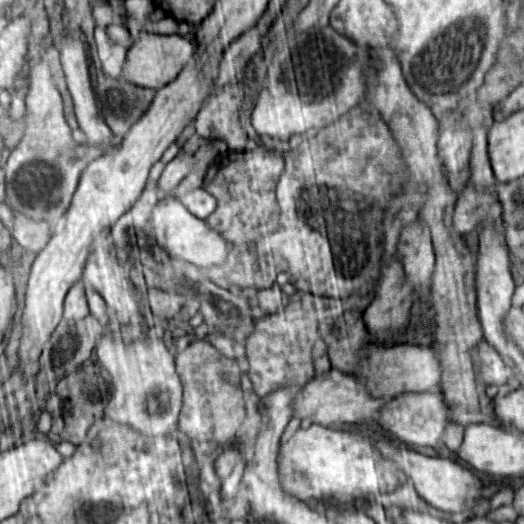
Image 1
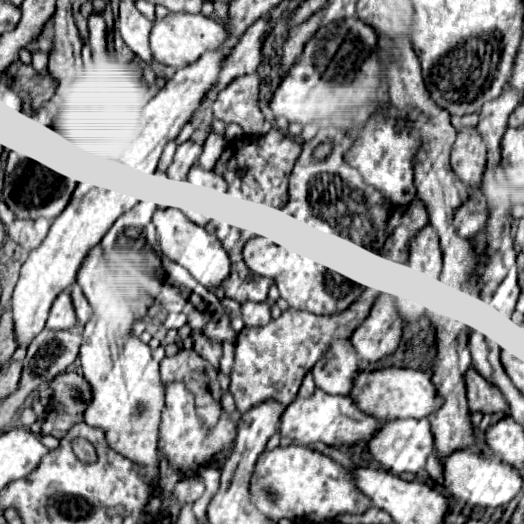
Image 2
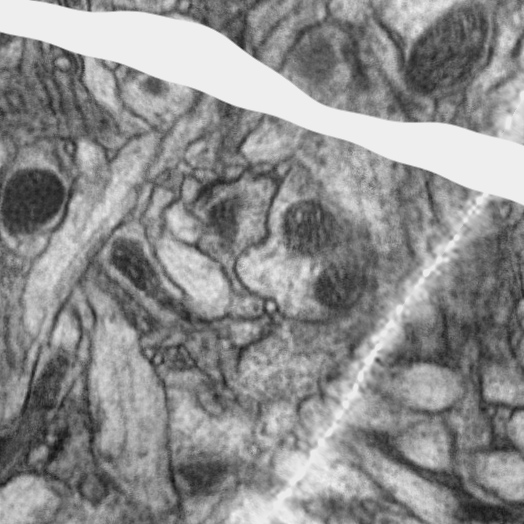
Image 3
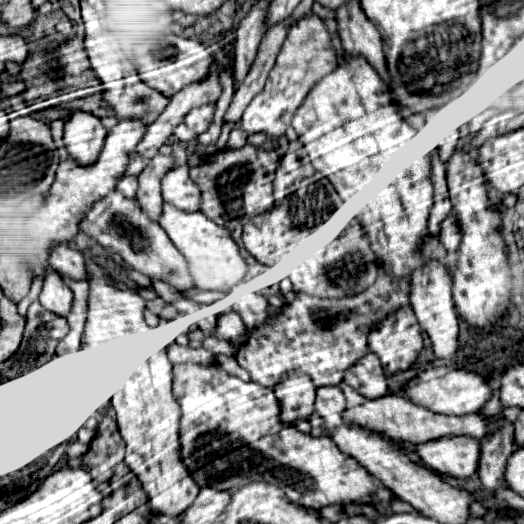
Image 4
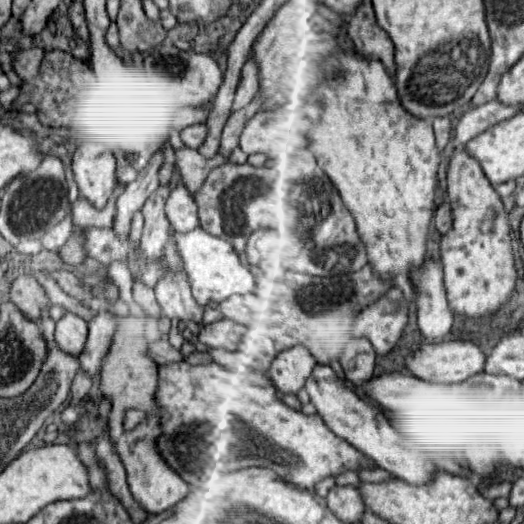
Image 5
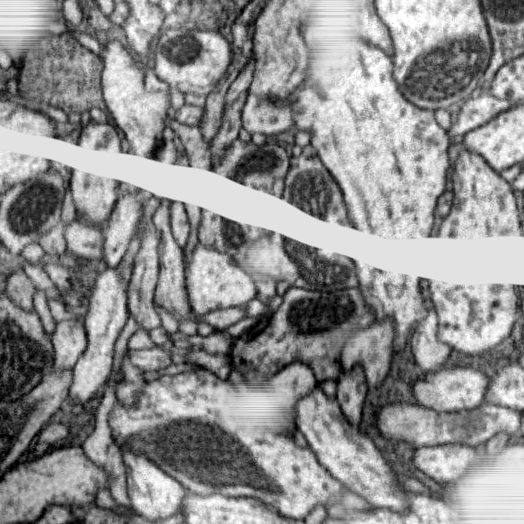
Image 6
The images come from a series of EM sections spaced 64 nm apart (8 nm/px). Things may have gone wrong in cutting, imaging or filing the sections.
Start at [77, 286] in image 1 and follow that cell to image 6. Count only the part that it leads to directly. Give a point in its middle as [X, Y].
[69, 340]

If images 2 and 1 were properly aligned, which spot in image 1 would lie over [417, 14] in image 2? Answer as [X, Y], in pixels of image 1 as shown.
[393, 14]

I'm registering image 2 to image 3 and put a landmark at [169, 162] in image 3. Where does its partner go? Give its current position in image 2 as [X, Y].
[195, 116]

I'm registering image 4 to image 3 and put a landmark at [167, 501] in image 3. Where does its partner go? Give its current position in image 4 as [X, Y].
[187, 491]

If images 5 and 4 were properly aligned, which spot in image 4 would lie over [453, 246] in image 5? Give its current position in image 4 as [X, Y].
[458, 264]

